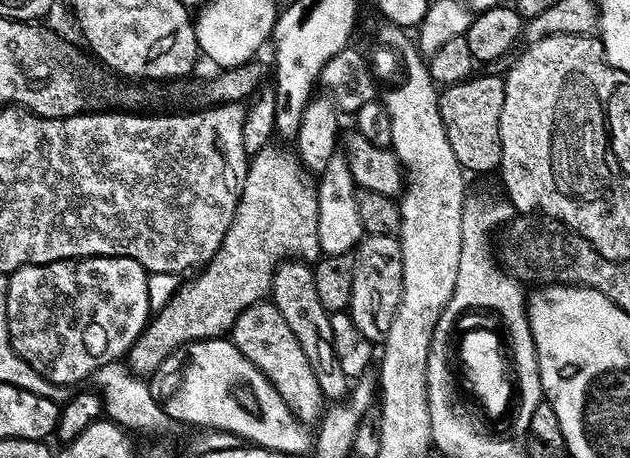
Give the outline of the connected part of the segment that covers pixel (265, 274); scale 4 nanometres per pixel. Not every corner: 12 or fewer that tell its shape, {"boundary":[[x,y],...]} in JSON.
{"boundary":[[293,148],[249,158],[224,243],[128,354],[149,379],[225,338],[283,261],[323,256],[318,190]]}

